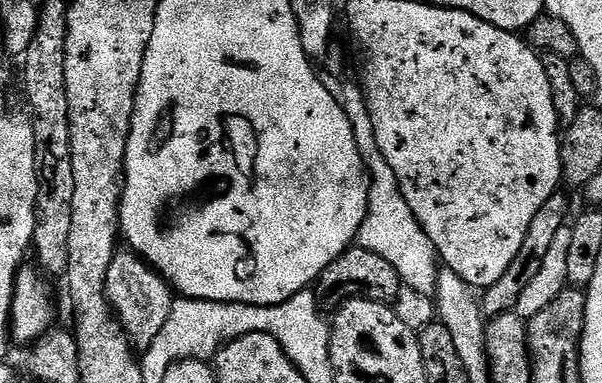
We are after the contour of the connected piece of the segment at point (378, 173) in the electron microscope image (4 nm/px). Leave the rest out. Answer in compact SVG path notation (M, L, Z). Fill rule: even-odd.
M356 81L349 82L339 90L339 101L341 107L347 112L347 120L351 120L351 128L358 134L359 152L363 156L369 175L369 211L357 233L356 245L383 256L383 260L387 260L387 264L395 268L402 283L415 288L415 292L436 295L439 269L437 249L435 244L431 244L427 232L423 232L411 204L407 204L399 188L399 180L395 172L391 172L391 164L387 164L375 140L375 124L371 124L371 112L367 112L365 92ZM403 245L411 246L411 249L401 250Z

